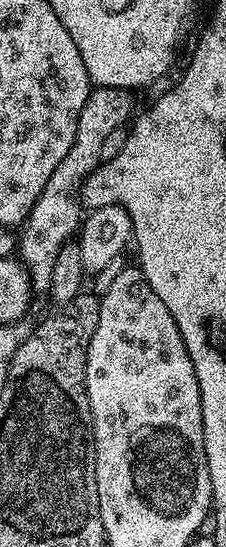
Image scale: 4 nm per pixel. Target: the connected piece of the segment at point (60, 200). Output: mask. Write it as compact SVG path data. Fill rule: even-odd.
M107 86L91 89L80 112L80 120L76 124L76 140L72 140L68 156L64 156L64 160L60 160L56 167L56 172L52 172L44 192L36 200L21 227L22 238L20 234L16 242L16 254L29 272L30 284L35 291L49 291L57 253L77 235L81 227L84 217L84 207L80 201L82 181L98 169L102 162L100 147L104 144L104 139L112 132L123 129L135 117L136 109L134 110L134 102L130 98L133 97L129 90L116 90Z

